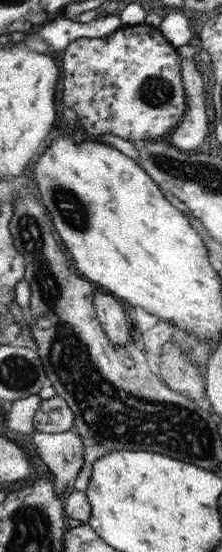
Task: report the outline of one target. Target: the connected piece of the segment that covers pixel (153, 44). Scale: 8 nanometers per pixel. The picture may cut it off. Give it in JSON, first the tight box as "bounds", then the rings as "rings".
{"bounds":[61,22,185,143],"rings":[[[145,22],[123,26],[106,37],[74,40],[64,50],[61,60],[61,69],[64,70],[64,76],[61,76],[61,104],[75,112],[87,136],[98,139],[103,134],[114,134],[135,143],[163,138],[165,132],[172,132],[173,126],[179,124],[185,112],[181,64],[175,48],[159,28]]]}

